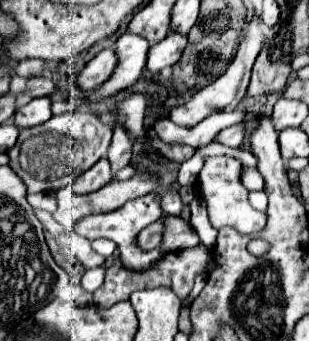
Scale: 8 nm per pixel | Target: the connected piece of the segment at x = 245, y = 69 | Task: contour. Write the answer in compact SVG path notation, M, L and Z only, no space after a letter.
M255 16L253 22L251 22L249 28L247 28L245 38L243 38L241 44L239 44L239 50L237 50L233 62L231 62L229 68L227 68L227 72L225 72L221 78L217 78L213 84L205 86L205 88L199 90L197 94L193 94L189 102L173 108L173 110L169 112L169 120L175 122L177 126L195 126L195 124L199 124L203 118L207 118L211 112L219 112L219 110L231 112L231 110L235 110L237 104L239 104L239 102L243 100L243 96L245 96L245 90L247 90L247 86L249 86L251 68L253 68L253 62L255 62L259 50L261 50L261 30L259 30L259 18Z

